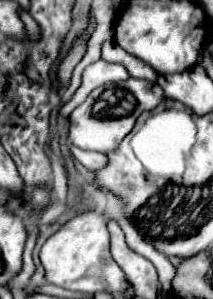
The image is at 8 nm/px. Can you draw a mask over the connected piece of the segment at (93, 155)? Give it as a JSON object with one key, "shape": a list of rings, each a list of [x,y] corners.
{"shape":[[[69,146],[69,150],[71,150],[71,154],[85,166],[85,168],[89,168],[89,170],[97,170],[99,166],[105,166],[107,164],[107,156],[103,156],[101,152],[89,152],[89,150],[81,150],[81,148],[77,148],[77,146]]]}

